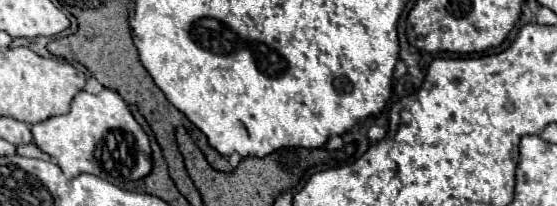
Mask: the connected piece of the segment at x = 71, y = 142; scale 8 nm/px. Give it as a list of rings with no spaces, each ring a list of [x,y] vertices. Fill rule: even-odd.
[[[90,78],[83,90],[71,102],[71,112],[51,116],[45,122],[33,124],[33,144],[53,156],[67,178],[83,172],[95,174],[115,186],[139,180],[151,172],[151,146],[145,130],[133,118],[125,100],[111,88],[105,88]]]

